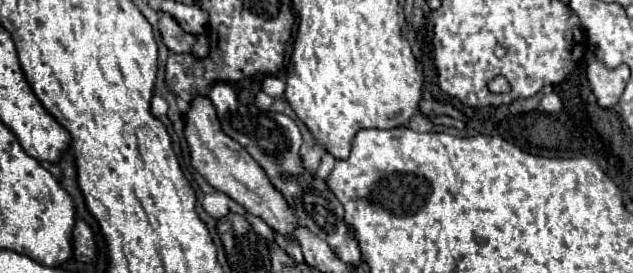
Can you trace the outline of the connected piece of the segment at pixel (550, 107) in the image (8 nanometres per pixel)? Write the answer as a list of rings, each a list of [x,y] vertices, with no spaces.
[[[557,93],[543,95],[541,107],[543,107],[545,113],[557,113],[557,111],[561,111],[561,99],[559,99],[559,95]]]

